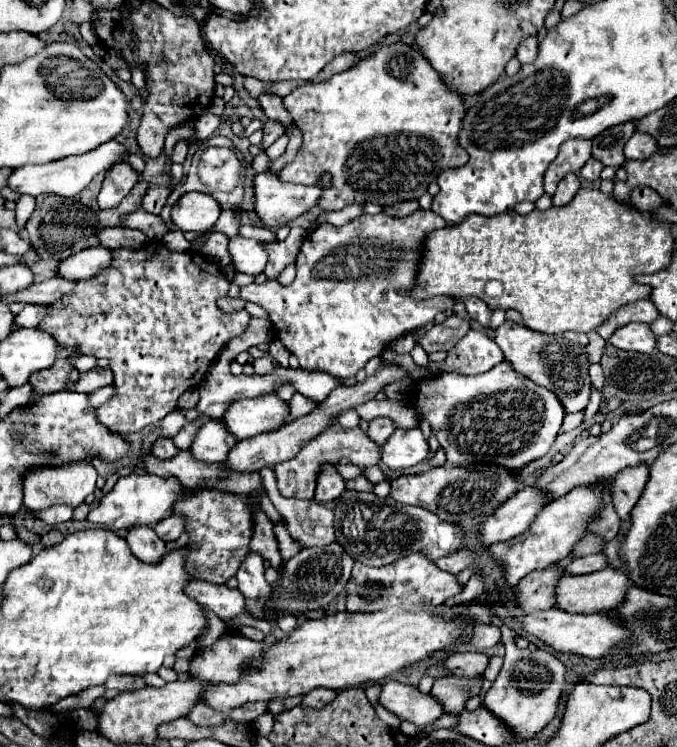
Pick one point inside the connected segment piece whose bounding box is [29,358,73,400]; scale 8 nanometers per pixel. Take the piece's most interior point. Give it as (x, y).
(53, 379)

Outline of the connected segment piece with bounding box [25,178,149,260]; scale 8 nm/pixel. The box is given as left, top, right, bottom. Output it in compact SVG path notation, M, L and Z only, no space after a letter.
M95 178L79 196L75 198L63 198L63 196L55 196L55 194L43 194L37 196L37 206L31 214L31 218L27 220L27 232L29 238L39 254L41 260L63 260L67 256L71 256L71 252L75 250L83 250L89 246L99 246L99 230L107 228L107 226L115 226L117 222L121 222L123 216L129 216L131 212L141 208L143 196L147 192L147 184L137 184L123 200L123 204L119 204L113 210L99 210L97 206L97 190L99 190L99 178Z

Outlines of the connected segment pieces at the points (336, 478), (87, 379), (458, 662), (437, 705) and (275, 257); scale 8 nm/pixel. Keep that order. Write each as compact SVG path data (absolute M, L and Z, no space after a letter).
M323 464L317 474L317 488L315 488L315 500L317 502L331 502L337 496L341 496L345 490L345 480L337 472L335 464Z
M93 368L79 376L79 382L75 384L73 390L89 394L89 392L99 390L101 386L109 386L111 382L113 382L113 372L109 368Z
M451 652L441 664L451 676L473 676L475 672L485 672L485 668L489 664L489 658L481 652Z
M385 682L381 692L381 704L395 712L401 720L409 720L419 728L435 724L443 714L443 704L429 692L423 694L417 686L399 684L399 682Z
M293 226L289 236L287 236L287 240L267 244L269 262L267 262L267 268L265 268L265 276L269 280L277 280L277 276L283 272L283 268L287 264L295 262L295 256L299 254L299 248L301 248L301 242L303 242L305 234L307 234L305 228Z

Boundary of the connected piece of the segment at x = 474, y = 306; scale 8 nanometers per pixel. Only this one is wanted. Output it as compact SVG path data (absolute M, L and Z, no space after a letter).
M467 296L467 298L461 298L461 302L465 304L465 308L467 308L467 312L469 312L469 316L473 318L473 320L477 320L481 326L489 326L489 322L491 322L491 314L493 312L489 312L491 308L481 300L481 298L473 298L473 296Z

